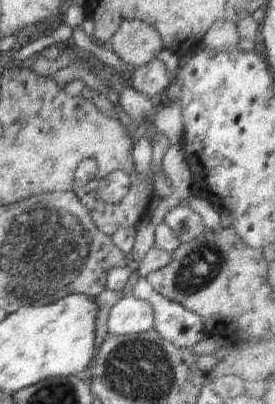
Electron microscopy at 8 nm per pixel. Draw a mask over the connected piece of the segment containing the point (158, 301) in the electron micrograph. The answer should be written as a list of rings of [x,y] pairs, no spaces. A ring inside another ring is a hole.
[[[135,276],[130,294],[152,304],[157,334],[178,347],[192,349],[205,336],[203,319],[158,293],[146,277]]]

